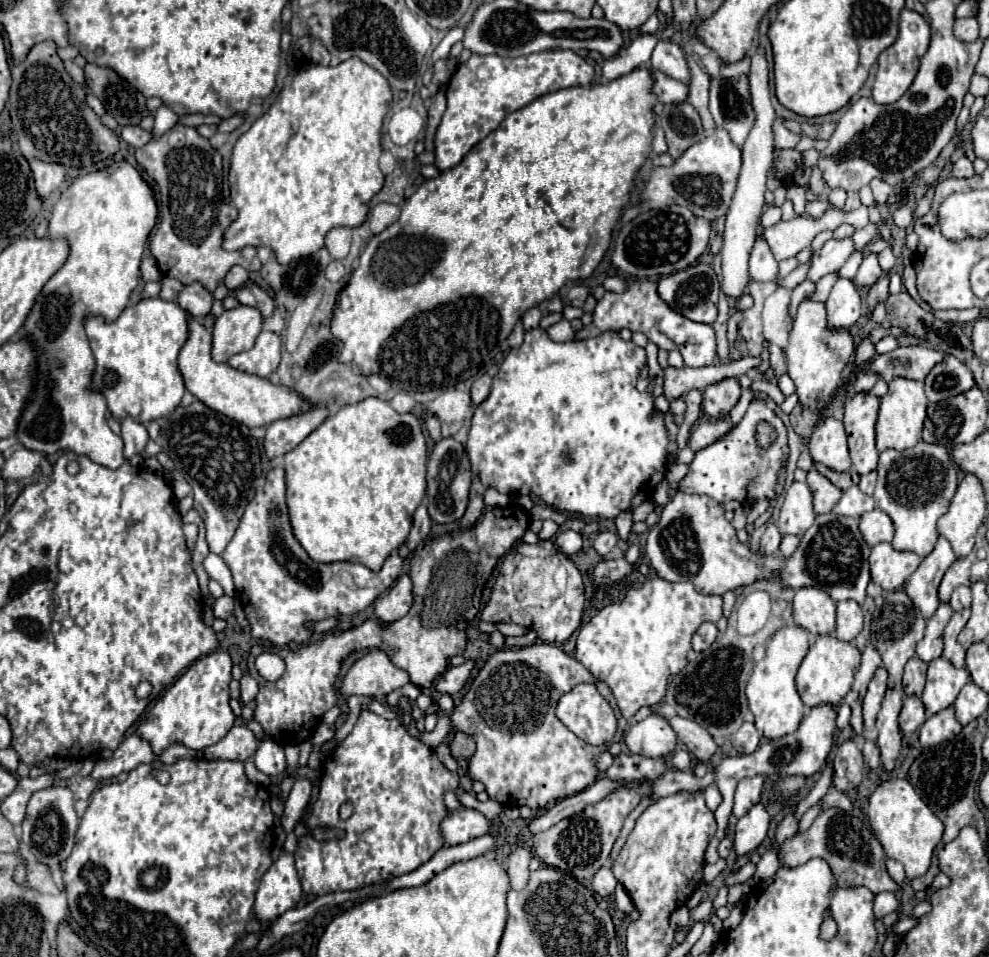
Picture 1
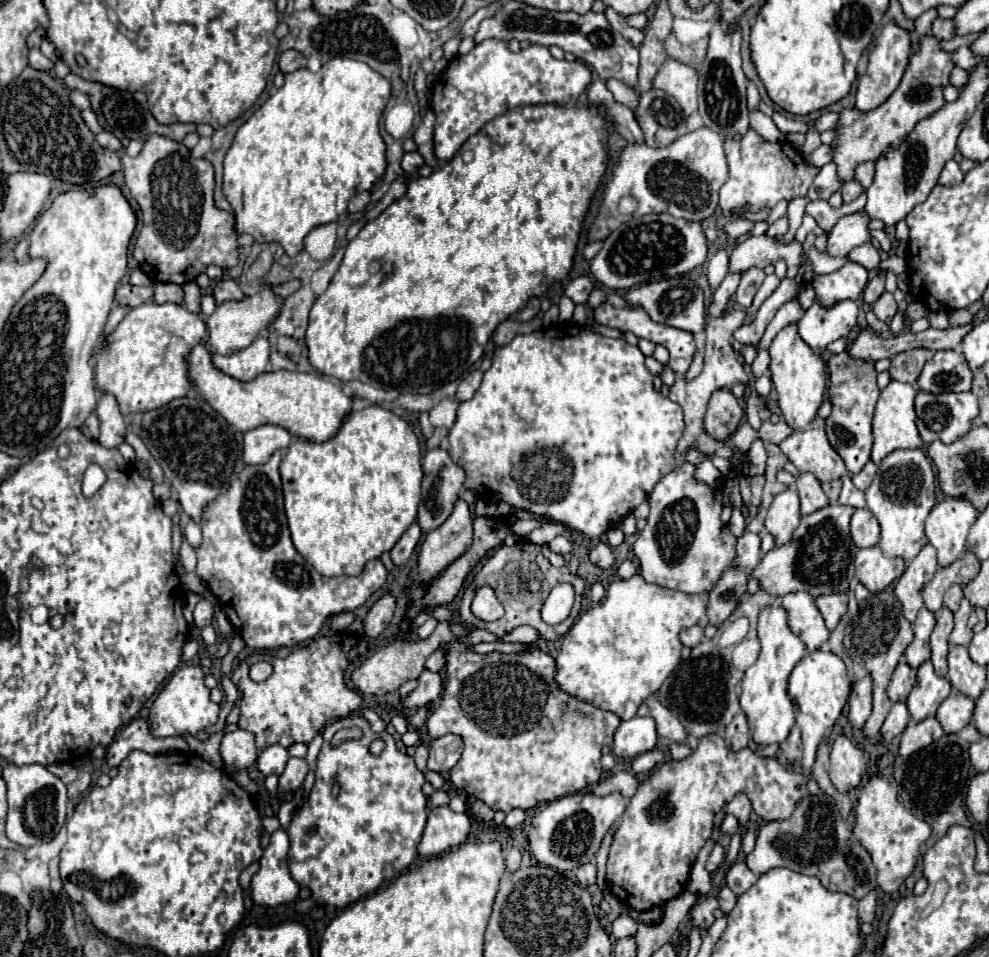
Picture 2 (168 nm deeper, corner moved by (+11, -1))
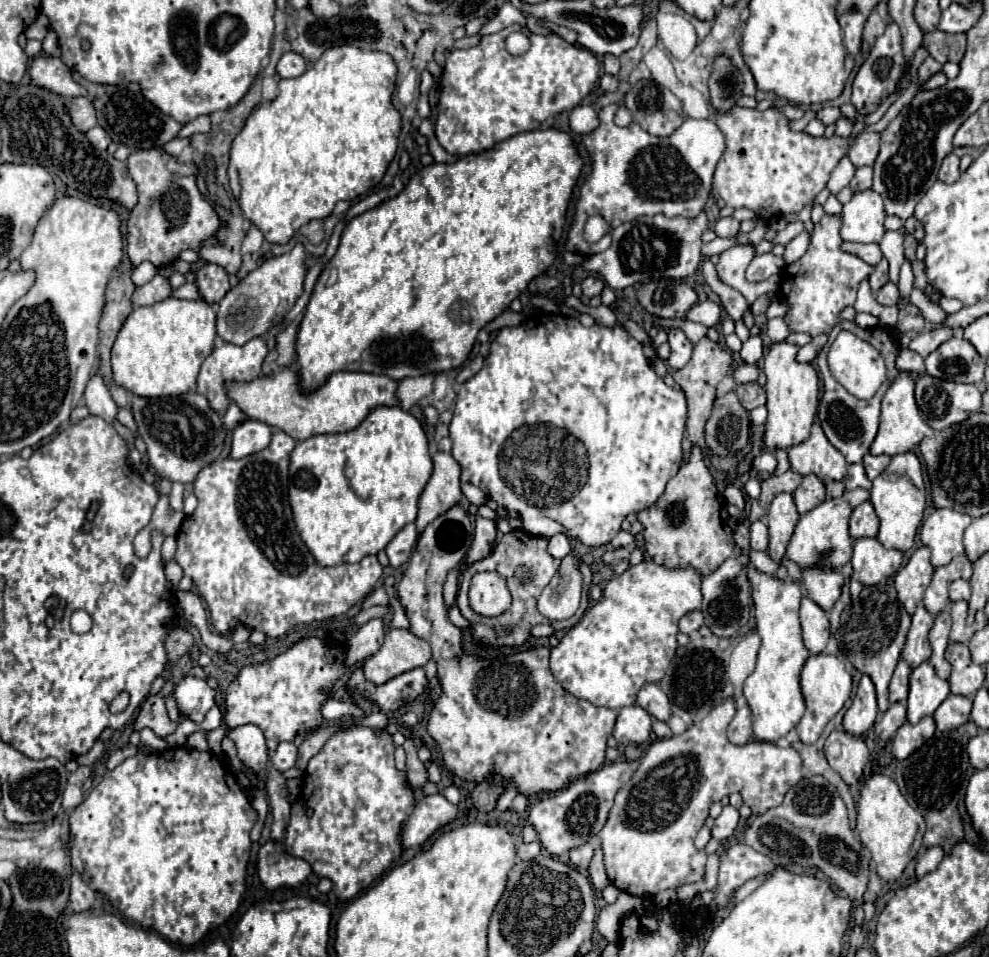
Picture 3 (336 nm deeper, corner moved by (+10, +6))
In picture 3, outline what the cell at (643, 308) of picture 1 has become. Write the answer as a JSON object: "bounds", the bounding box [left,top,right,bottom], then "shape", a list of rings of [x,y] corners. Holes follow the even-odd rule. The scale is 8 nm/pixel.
{"bounds":[668,328,692,370],"shape":[[[678,328],[668,332],[668,342],[672,346],[672,354],[668,358],[668,366],[670,370],[680,370],[688,364],[690,356],[692,356],[692,342],[686,338],[686,334]]]}

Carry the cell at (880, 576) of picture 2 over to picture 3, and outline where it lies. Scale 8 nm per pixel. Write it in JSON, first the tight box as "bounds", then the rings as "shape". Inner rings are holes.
{"bounds":[850,538,902,586],"shape":[[[862,538],[854,542],[854,552],[850,558],[854,568],[852,578],[864,586],[876,586],[888,580],[902,564],[902,552],[884,548],[876,538]]]}

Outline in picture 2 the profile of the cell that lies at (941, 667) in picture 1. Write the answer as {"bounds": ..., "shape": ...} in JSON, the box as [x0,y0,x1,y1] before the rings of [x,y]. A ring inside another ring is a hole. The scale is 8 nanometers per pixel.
{"bounds":[907,661,951,721],"shape":[[[925,661],[917,671],[917,683],[909,693],[907,707],[913,721],[921,721],[929,715],[935,715],[937,707],[947,699],[951,693],[951,683],[947,677],[939,677],[933,671],[933,663]]]}

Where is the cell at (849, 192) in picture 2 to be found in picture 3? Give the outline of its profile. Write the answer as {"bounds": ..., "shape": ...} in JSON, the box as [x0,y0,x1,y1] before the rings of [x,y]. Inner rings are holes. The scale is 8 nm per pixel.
{"bounds":[850,166,872,192],"shape":[[[862,166],[856,170],[854,178],[850,180],[850,188],[854,192],[862,192],[862,190],[868,190],[872,188],[872,168],[870,166]]]}

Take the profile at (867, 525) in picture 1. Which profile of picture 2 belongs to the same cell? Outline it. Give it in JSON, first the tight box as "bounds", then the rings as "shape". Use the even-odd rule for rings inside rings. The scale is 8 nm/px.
{"bounds":[851,509,879,547],"shape":[[[857,509],[853,513],[851,537],[857,547],[875,547],[879,543],[879,521],[869,509]]]}

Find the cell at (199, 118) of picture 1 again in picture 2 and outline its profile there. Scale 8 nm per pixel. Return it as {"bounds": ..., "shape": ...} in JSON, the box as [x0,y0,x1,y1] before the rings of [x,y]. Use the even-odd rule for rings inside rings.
{"bounds":[63,73,197,141],"shape":[[[69,73],[63,81],[65,81],[65,85],[67,85],[69,89],[77,89],[77,91],[81,91],[81,93],[85,93],[85,95],[89,97],[91,107],[93,107],[93,111],[97,113],[97,119],[99,119],[101,127],[103,127],[105,131],[117,135],[119,139],[125,139],[125,137],[127,137],[127,139],[141,139],[141,141],[147,141],[147,137],[149,137],[151,133],[159,133],[159,135],[171,137],[171,139],[175,139],[175,141],[183,141],[183,137],[185,137],[187,133],[191,133],[191,131],[195,131],[195,127],[197,127],[195,123],[175,123],[175,125],[161,125],[161,123],[157,123],[157,121],[153,119],[153,115],[149,113],[149,109],[143,107],[143,105],[139,105],[139,103],[133,99],[133,95],[127,93],[127,91],[119,91],[119,89],[107,87],[107,85],[103,85],[103,83],[97,83],[97,81],[85,81],[85,79],[81,79],[79,75],[73,75],[73,73]]]}

